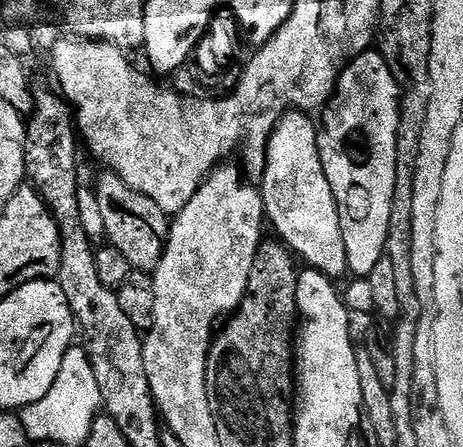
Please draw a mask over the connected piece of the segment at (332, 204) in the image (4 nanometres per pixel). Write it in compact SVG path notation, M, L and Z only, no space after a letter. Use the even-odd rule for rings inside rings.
M292 110L287 111L284 115L279 117L276 132L270 138L268 157L262 169L264 214L270 228L273 228L281 236L279 239L297 257L300 255L305 260L303 263L307 267L313 268L315 272L321 272L323 276L337 278L336 276L345 275L348 272L346 246L342 242L342 230L340 229L336 199L330 190L330 182L322 170L320 151L316 141L318 128L314 122L312 124L311 120L313 119L309 115Z

